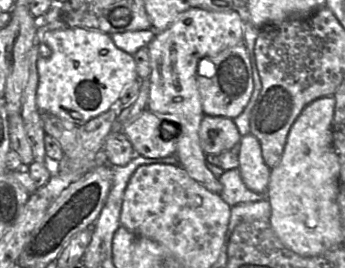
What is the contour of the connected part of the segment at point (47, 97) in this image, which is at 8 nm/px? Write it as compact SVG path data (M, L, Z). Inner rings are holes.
M71 27L42 30L39 47L37 107L40 112L53 114L77 126L106 112L120 98L123 89L138 79L133 56L116 47L106 33Z

